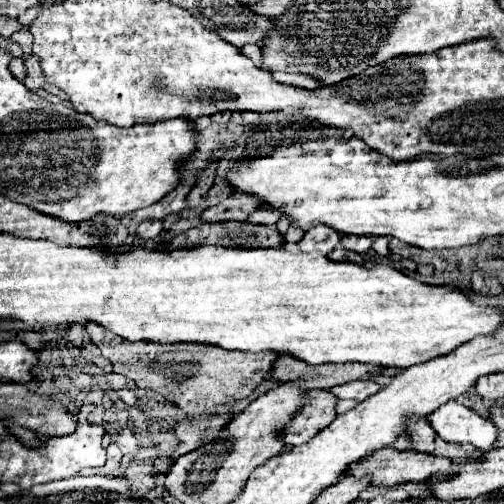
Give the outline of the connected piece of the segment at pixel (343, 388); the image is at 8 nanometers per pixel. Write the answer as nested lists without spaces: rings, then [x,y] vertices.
[[[349,381],[347,385],[337,385],[329,389],[337,399],[353,399],[353,401],[363,401],[365,397],[371,397],[379,391],[379,385],[373,381]]]

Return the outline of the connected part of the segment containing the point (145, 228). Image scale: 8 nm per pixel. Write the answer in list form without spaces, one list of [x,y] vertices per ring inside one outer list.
[[[143,221],[143,223],[137,227],[135,235],[137,235],[139,239],[143,239],[143,241],[149,241],[149,239],[157,239],[161,231],[163,231],[161,221]]]

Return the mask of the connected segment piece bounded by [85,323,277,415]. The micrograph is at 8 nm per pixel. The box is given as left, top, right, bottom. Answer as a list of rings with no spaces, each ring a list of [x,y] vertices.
[[[85,327],[91,343],[101,349],[101,355],[113,363],[113,371],[129,377],[141,389],[153,389],[161,393],[167,401],[181,407],[185,413],[193,415],[199,411],[213,409],[215,405],[231,405],[239,399],[251,395],[265,375],[271,371],[271,365],[277,353],[243,353],[243,351],[225,351],[215,345],[161,345],[161,343],[129,343],[119,335],[97,327]]]

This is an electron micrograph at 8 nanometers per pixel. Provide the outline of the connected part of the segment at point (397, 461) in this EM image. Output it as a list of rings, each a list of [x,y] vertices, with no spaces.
[[[393,447],[387,449],[377,449],[375,453],[369,453],[369,457],[363,457],[363,461],[355,461],[355,465],[351,465],[351,469],[347,469],[347,475],[353,477],[367,477],[371,485],[375,487],[395,487],[401,483],[425,483],[429,481],[429,477],[441,477],[441,475],[449,475],[453,471],[453,463],[449,459],[441,459],[435,455],[427,455],[427,453],[417,453],[413,449],[407,451],[397,451]]]

